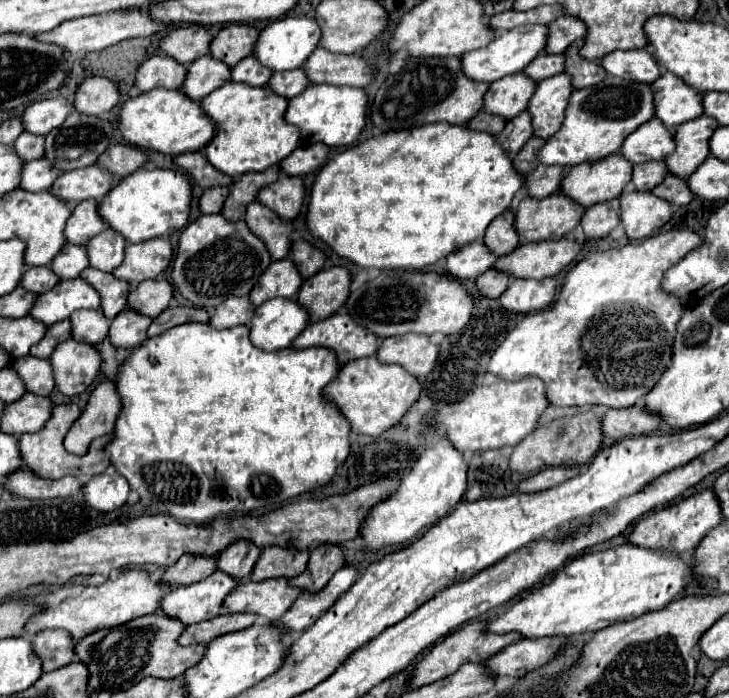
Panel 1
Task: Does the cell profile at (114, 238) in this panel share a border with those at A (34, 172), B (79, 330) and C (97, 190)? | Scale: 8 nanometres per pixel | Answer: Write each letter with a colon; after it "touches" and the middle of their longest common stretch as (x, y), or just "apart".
A: apart
B: apart
C: apart

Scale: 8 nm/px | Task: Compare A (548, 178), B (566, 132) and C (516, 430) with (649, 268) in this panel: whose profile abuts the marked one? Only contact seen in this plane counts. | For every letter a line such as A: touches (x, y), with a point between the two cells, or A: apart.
A: apart
B: apart
C: touches (530, 376)

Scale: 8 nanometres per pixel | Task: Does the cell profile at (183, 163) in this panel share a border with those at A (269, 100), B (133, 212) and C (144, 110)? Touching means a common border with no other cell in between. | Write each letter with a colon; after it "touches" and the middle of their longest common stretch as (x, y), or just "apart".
A: touches (216, 167)
B: touches (185, 174)
C: touches (186, 153)

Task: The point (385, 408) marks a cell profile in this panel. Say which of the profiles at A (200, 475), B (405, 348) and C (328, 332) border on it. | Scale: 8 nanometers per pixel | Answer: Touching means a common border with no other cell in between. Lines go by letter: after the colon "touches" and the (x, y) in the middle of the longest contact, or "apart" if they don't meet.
A: touches (335, 404)
B: touches (397, 364)
C: touches (357, 358)

